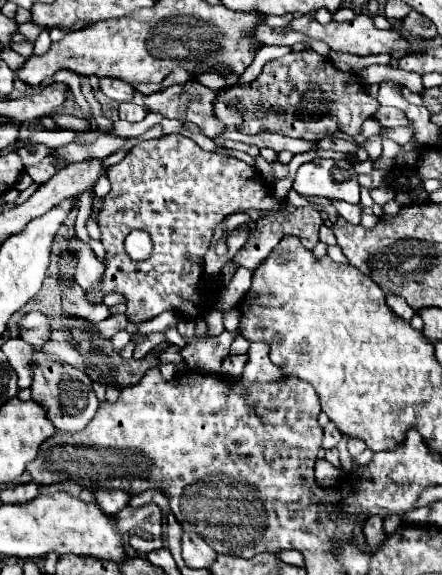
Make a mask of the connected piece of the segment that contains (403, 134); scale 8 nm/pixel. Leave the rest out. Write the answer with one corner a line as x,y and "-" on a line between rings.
412,127
382,128
380,135
404,145
414,137
414,130

